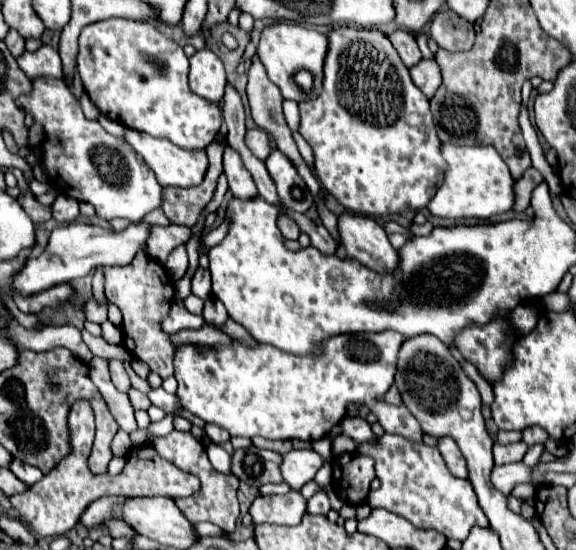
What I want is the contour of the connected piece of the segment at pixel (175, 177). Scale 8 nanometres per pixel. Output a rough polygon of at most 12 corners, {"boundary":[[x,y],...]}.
{"boundary":[[125,128],[125,140],[161,186],[189,188],[207,172],[205,150]]}

